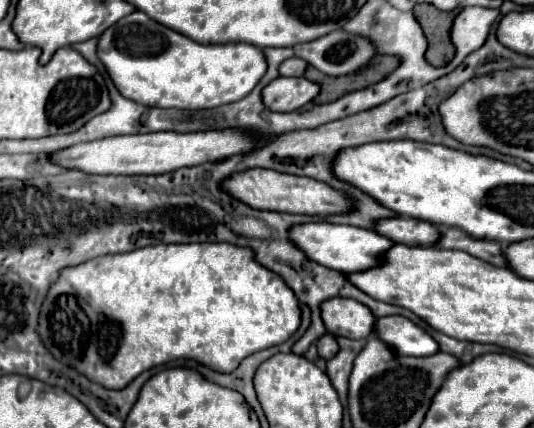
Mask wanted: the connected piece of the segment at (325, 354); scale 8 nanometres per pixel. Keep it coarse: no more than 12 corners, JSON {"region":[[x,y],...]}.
{"region":[[331,334],[319,338],[317,352],[323,360],[331,360],[339,346]]}

